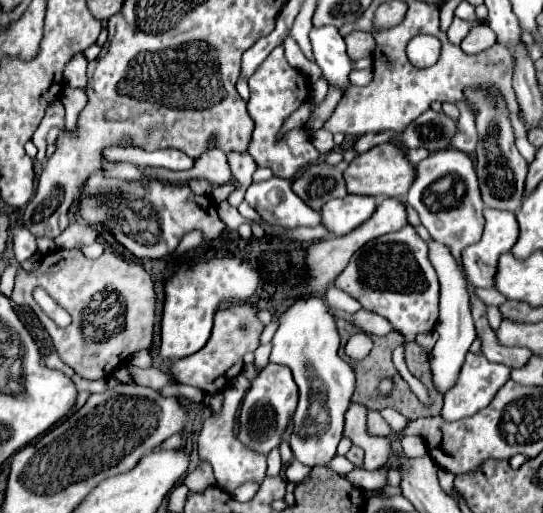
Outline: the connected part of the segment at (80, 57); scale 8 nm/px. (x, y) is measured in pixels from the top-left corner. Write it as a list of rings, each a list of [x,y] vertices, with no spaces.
[[[75,52],[65,66],[65,80],[69,86],[87,86],[87,58],[85,52]]]

